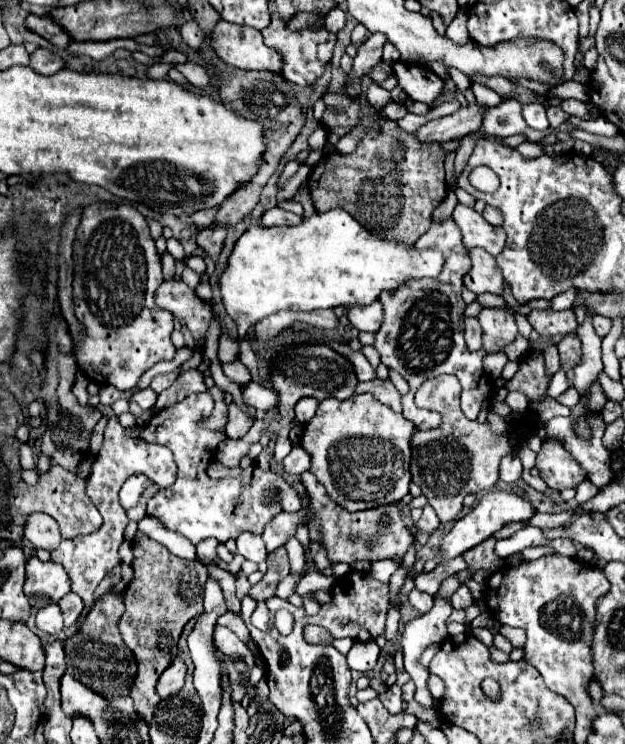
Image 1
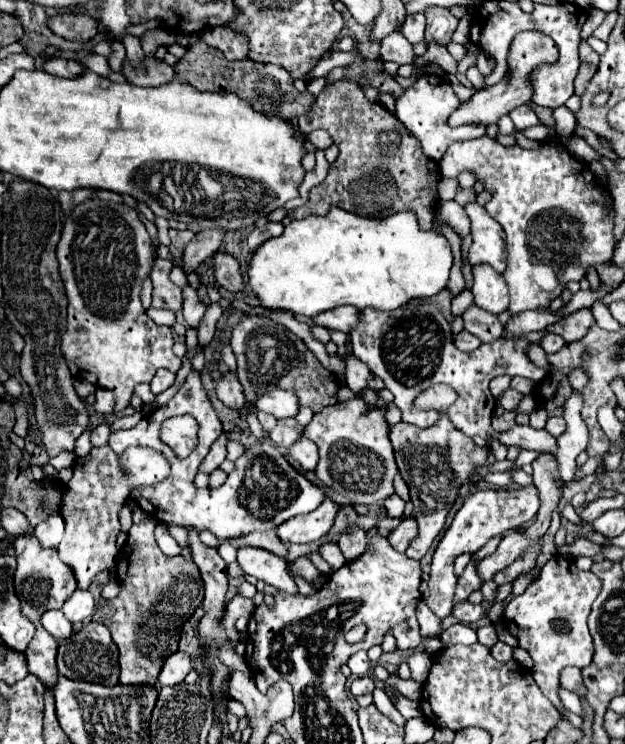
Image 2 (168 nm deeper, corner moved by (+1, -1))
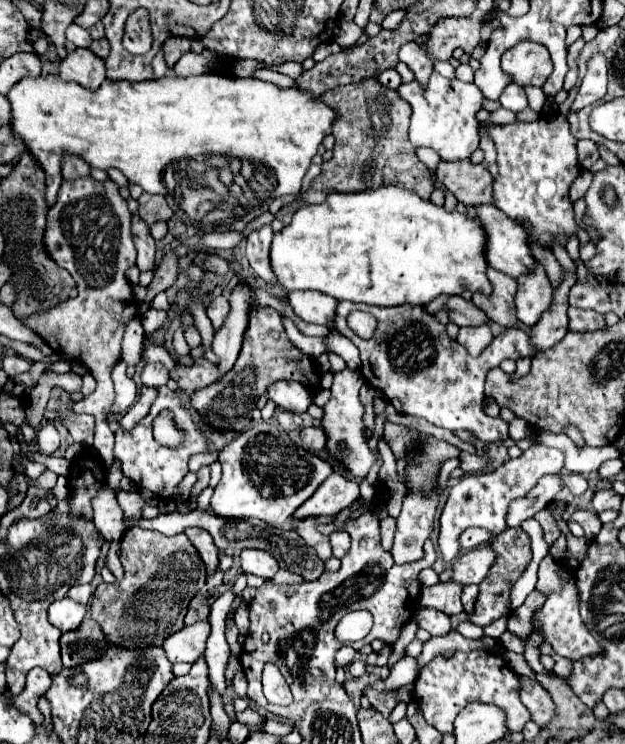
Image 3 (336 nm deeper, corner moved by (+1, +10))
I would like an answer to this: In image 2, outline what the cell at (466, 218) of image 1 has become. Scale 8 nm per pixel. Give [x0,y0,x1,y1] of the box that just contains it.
[466,204,506,274]

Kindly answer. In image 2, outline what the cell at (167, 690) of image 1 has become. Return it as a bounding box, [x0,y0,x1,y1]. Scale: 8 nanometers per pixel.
[158,652,192,686]

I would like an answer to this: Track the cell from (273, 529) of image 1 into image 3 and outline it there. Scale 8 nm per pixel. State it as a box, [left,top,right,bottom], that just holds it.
[290,473,358,521]

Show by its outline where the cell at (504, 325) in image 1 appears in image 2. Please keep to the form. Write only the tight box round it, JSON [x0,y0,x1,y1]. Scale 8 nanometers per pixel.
[462,306,504,342]

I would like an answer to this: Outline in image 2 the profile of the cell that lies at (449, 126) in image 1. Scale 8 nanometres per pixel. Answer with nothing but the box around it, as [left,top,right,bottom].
[448,32,558,126]

